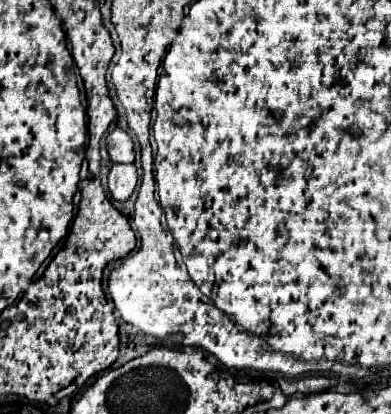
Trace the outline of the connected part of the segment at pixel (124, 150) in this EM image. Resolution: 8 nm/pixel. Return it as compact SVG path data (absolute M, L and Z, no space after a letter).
M116 127L114 131L108 133L106 143L108 143L108 155L114 163L132 163L134 161L134 145L126 131Z

